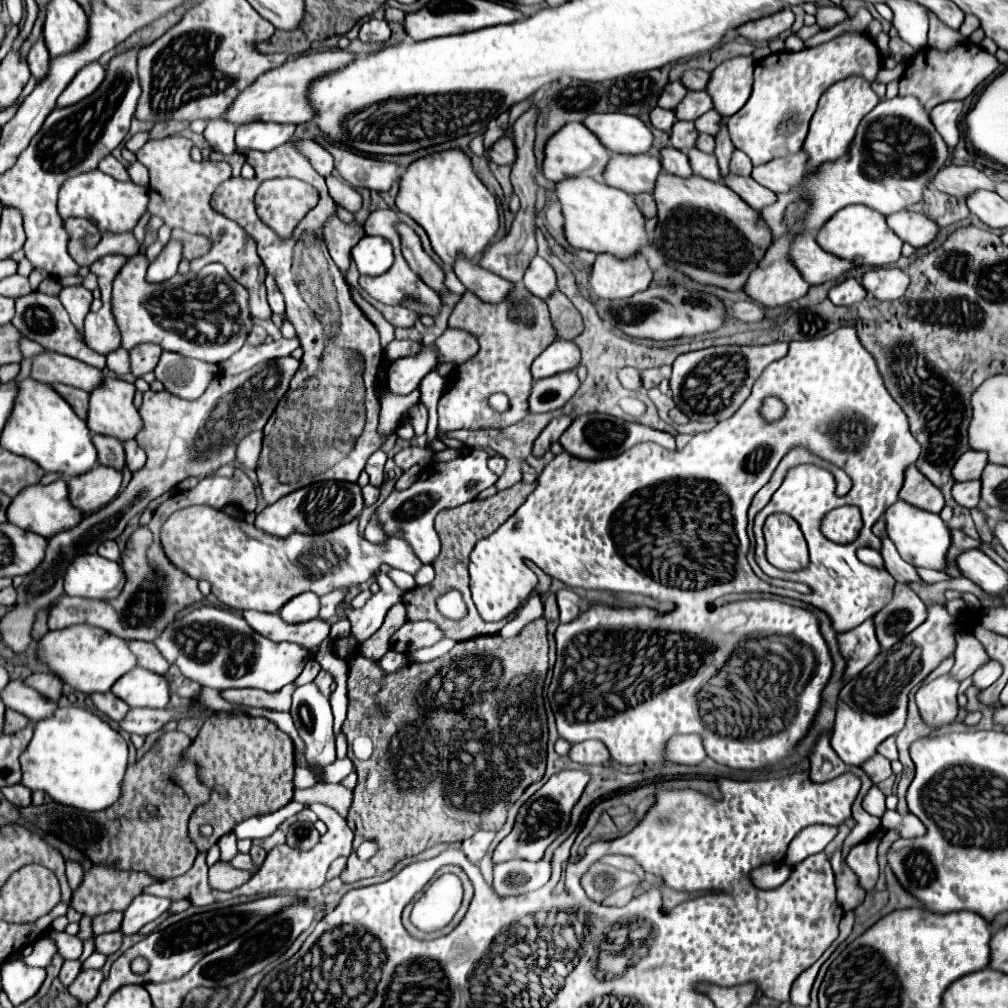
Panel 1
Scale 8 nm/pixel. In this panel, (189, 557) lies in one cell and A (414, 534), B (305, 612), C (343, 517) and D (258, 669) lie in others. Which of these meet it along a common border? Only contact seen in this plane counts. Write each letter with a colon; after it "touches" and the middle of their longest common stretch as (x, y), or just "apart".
A: touches (408, 545)
B: touches (297, 595)
C: touches (300, 532)
D: touches (230, 609)

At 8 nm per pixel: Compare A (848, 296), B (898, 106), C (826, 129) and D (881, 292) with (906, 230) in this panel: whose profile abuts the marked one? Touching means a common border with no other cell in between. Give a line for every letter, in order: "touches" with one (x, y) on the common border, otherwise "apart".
A: apart
B: touches (896, 212)
C: apart
D: apart

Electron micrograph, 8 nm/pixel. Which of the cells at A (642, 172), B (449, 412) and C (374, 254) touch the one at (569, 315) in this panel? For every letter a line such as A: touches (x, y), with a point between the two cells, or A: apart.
A: apart
B: touches (551, 321)
C: apart

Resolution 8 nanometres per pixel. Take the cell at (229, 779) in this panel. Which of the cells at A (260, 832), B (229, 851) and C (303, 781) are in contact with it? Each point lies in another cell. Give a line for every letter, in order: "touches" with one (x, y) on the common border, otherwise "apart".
A: touches (262, 814)
B: touches (223, 835)
C: touches (293, 777)

